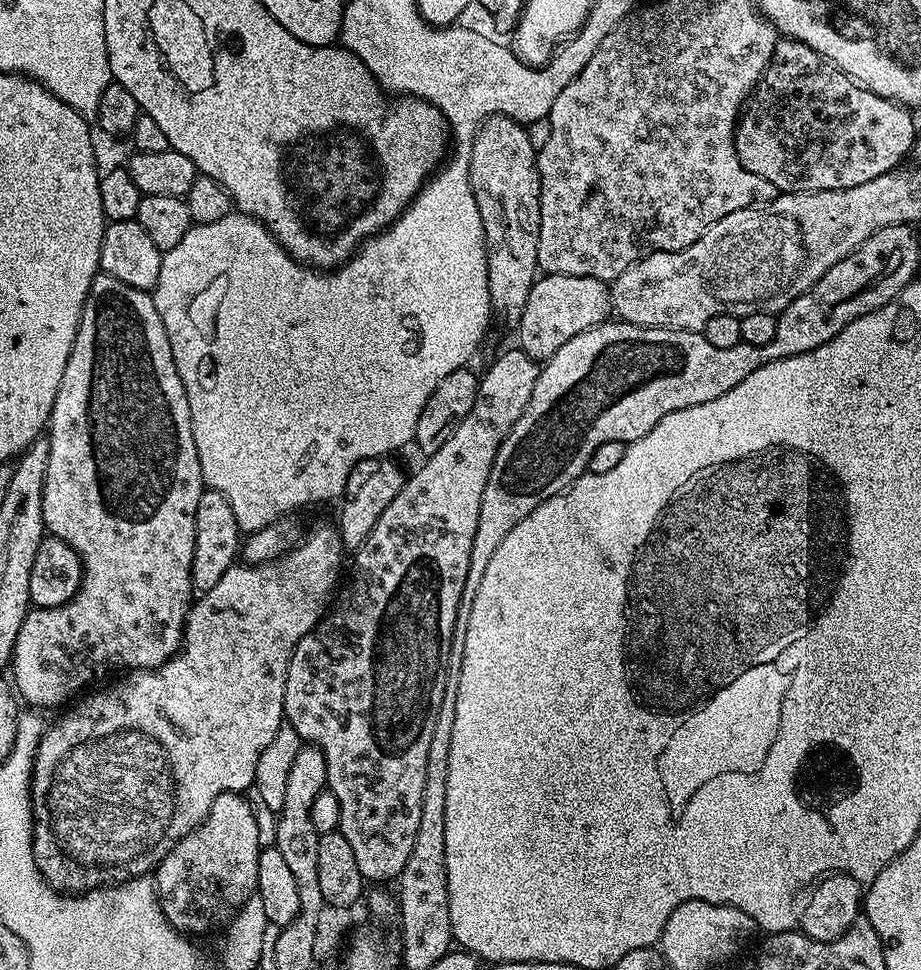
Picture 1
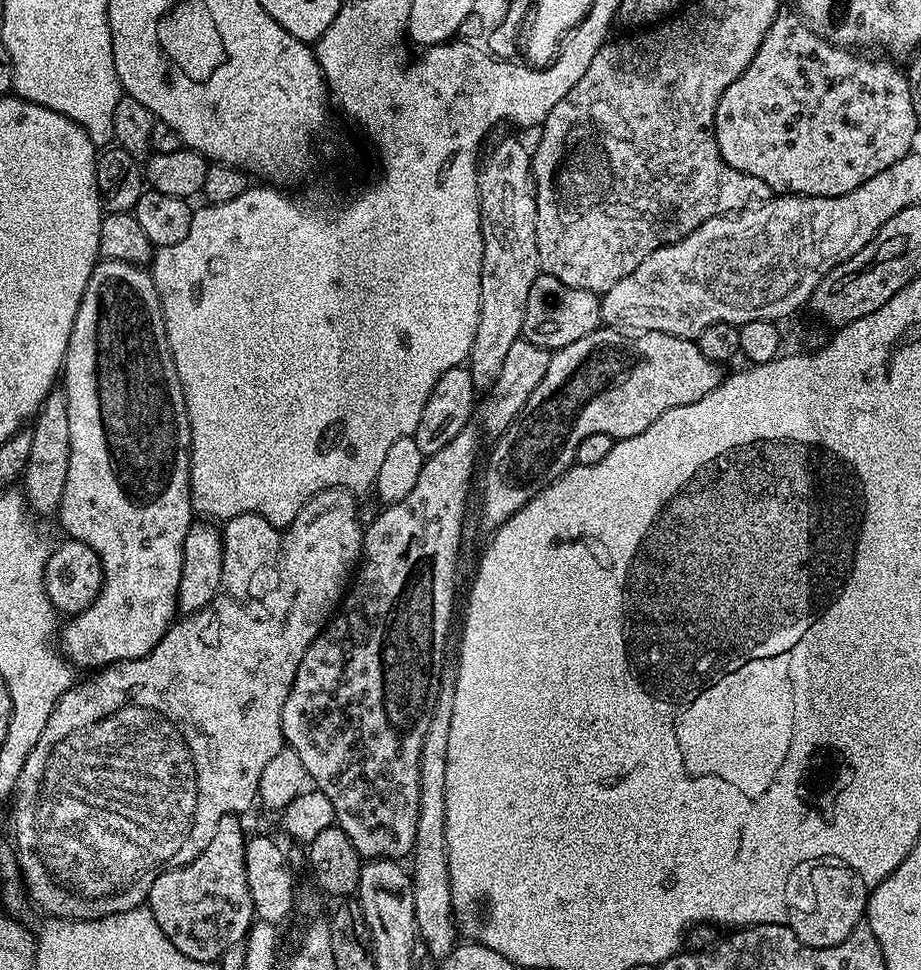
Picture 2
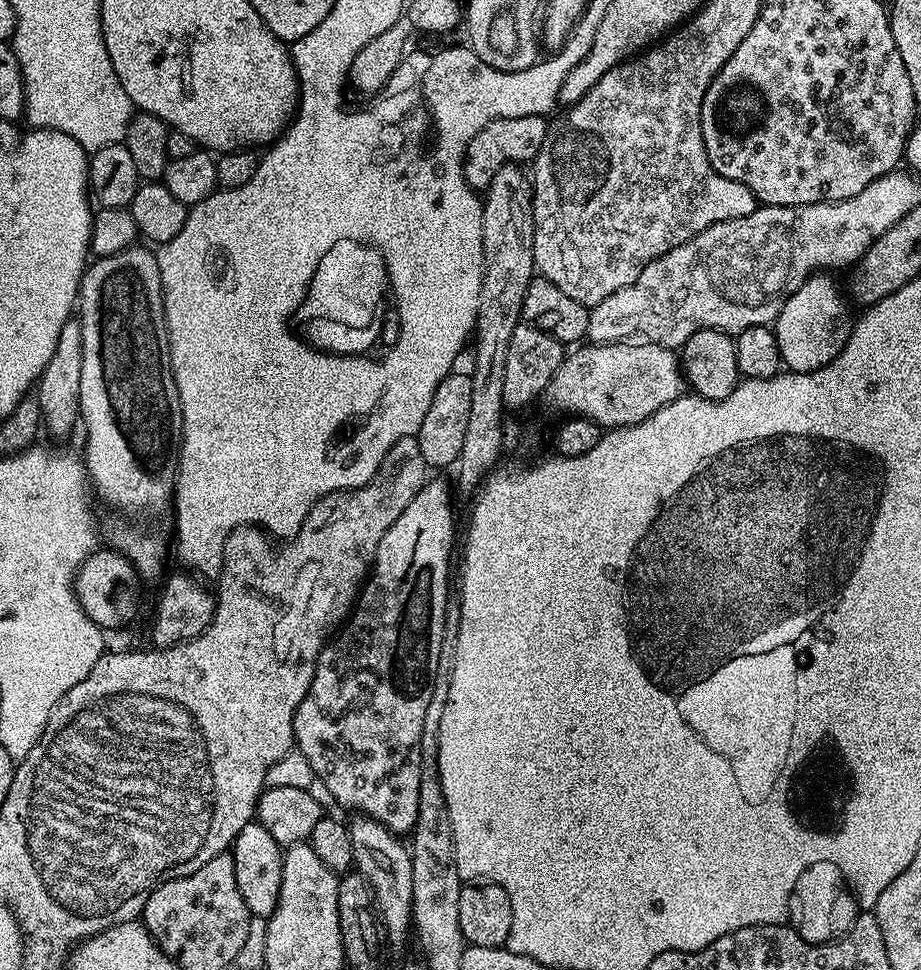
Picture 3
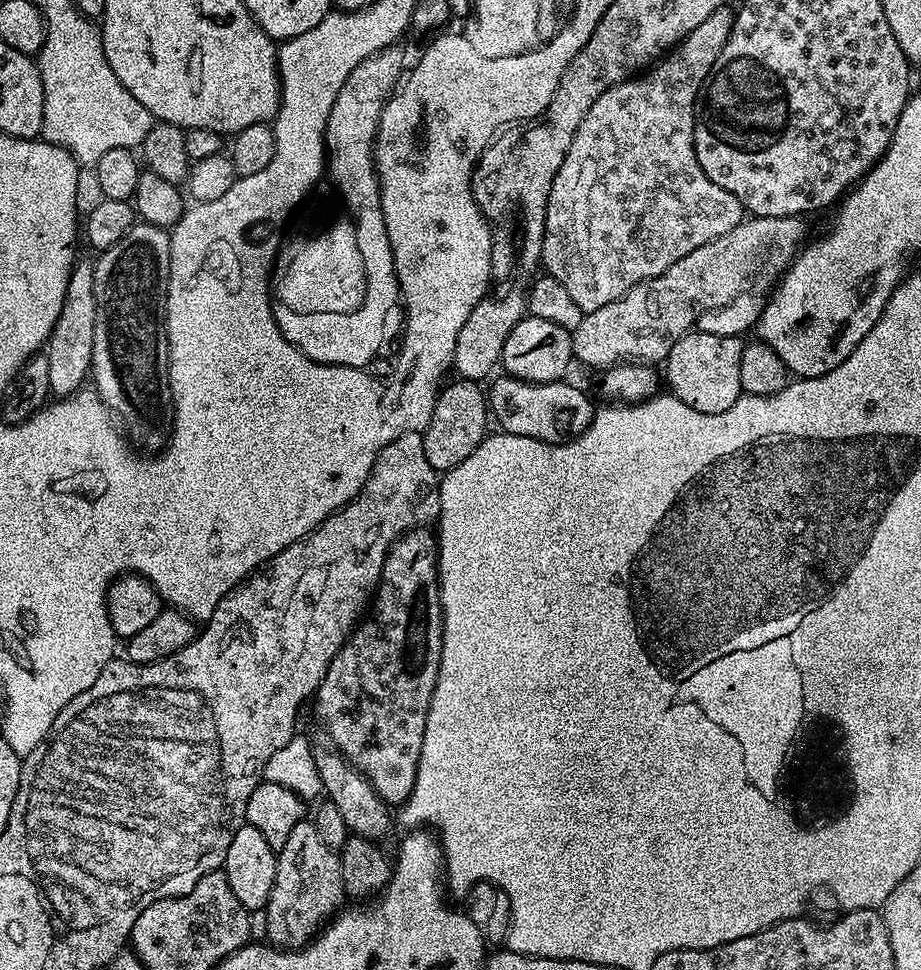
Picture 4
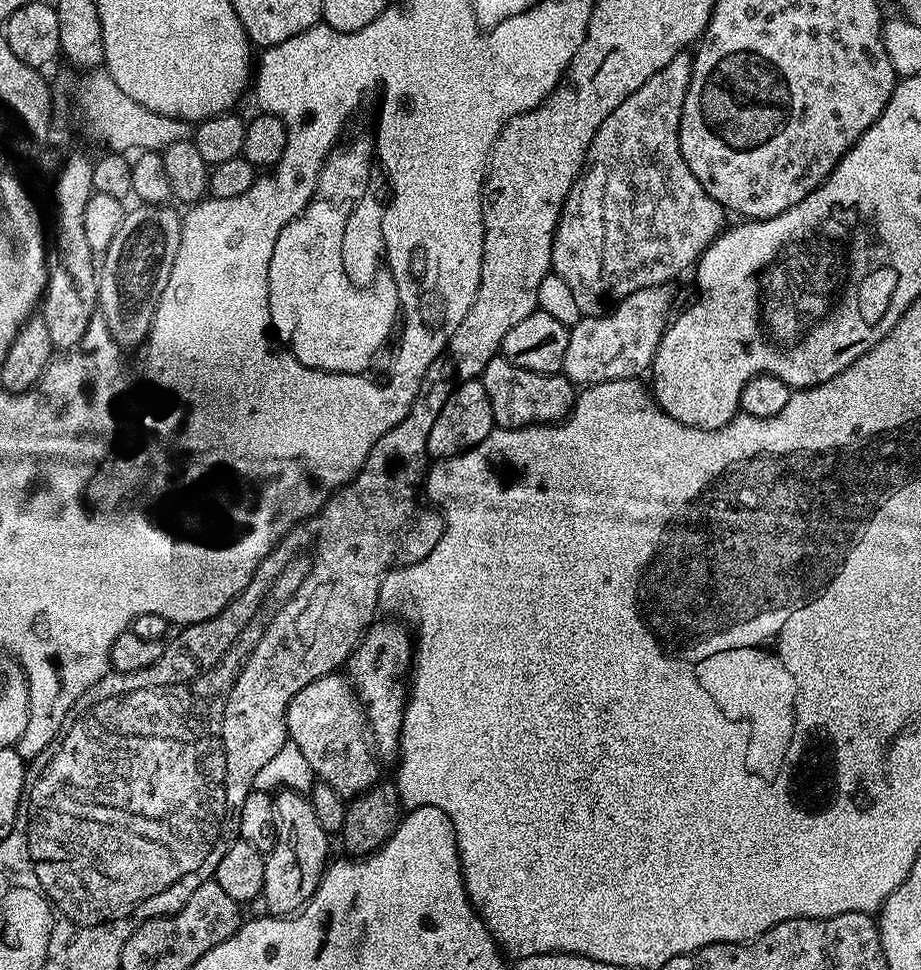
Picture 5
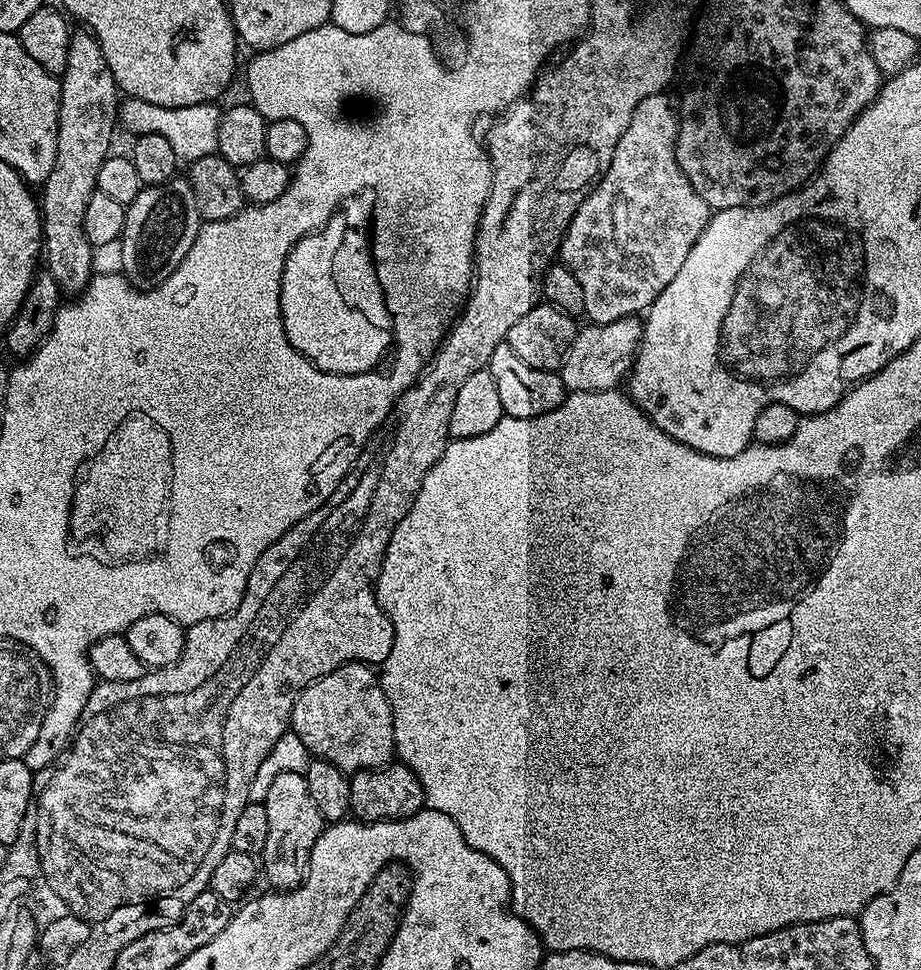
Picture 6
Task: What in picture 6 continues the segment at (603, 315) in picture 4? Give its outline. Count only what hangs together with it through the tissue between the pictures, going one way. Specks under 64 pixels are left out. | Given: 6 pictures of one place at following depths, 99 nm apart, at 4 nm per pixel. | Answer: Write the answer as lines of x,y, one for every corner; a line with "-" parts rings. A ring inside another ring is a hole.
636,316
618,318
618,322
606,322
605,324
585,323
577,331
570,350
566,350
564,360
560,363
559,374
568,392
601,392
607,388
616,388
631,373
632,363
636,361
636,349
640,346
640,333
642,324

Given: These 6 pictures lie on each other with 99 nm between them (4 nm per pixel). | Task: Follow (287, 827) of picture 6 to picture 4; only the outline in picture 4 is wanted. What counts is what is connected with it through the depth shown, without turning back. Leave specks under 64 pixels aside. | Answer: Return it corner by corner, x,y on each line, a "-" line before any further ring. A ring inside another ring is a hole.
302,822
294,826
290,838
286,838
286,846
276,853
274,890
270,890
268,904
262,910
267,939
285,950
304,947
336,915
341,907
340,899
345,896
337,849
326,846
326,842
318,838
315,823

